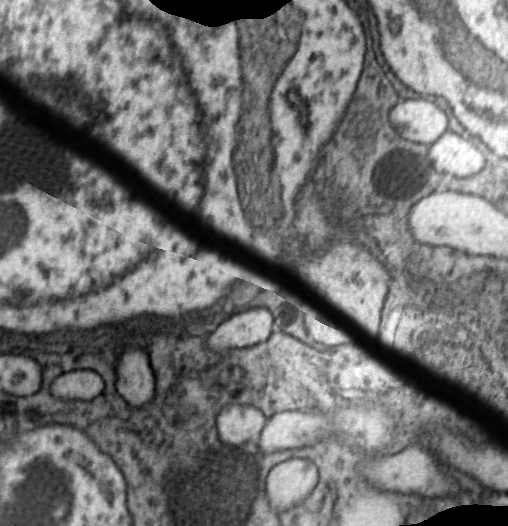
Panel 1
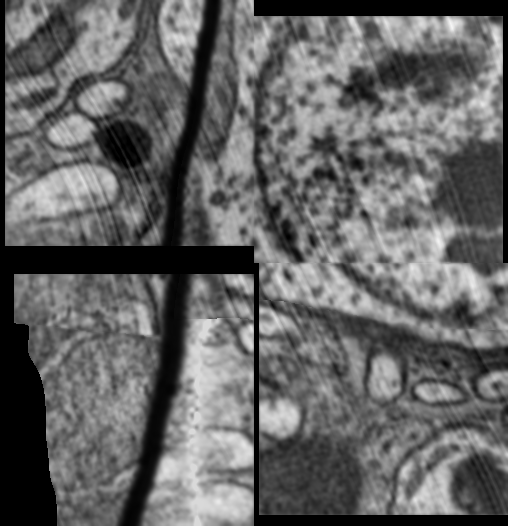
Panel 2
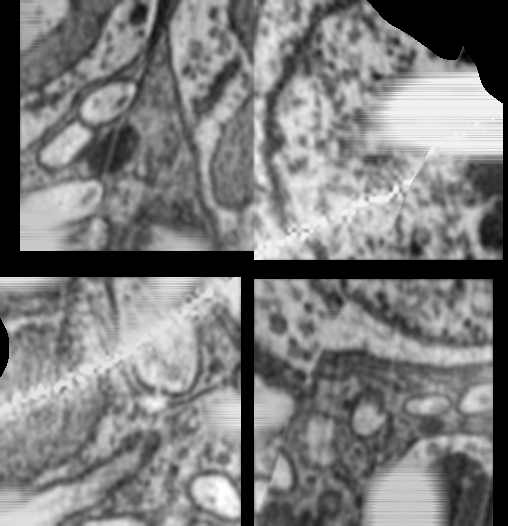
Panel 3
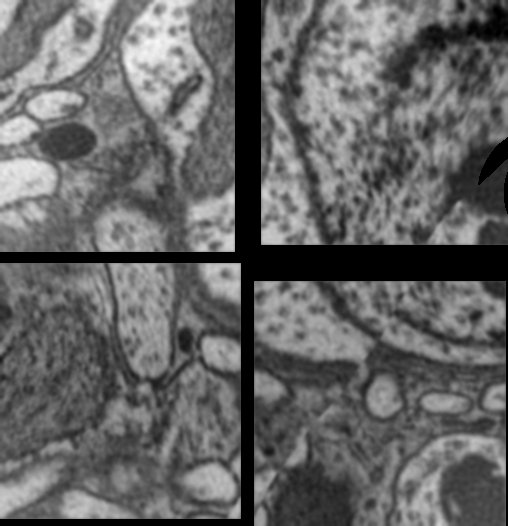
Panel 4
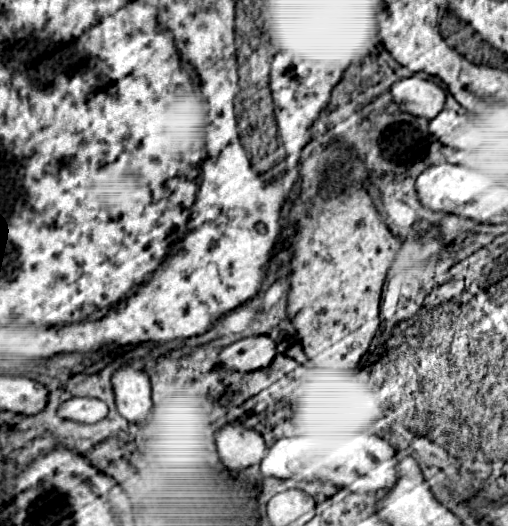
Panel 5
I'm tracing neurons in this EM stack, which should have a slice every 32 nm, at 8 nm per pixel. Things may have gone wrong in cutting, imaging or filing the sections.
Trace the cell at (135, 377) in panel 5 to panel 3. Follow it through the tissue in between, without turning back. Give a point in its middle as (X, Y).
(368, 419)

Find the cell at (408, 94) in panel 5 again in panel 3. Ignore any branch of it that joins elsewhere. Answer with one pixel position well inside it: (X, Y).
(111, 101)

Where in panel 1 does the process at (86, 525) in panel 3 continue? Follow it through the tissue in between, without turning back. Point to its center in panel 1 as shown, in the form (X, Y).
(411, 471)

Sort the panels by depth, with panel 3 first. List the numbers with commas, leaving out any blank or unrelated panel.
3, 4, 1, 2, 5

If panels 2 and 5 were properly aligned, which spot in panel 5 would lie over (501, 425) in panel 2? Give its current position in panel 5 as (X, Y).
(25, 447)

